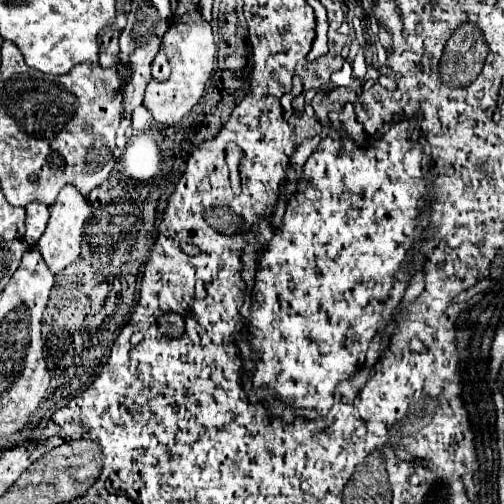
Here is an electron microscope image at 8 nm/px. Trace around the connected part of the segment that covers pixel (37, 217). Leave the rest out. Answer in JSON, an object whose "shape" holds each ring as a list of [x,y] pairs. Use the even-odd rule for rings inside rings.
{"shape":[[[32,201],[26,205],[26,233],[24,233],[24,241],[34,247],[36,239],[40,239],[40,235],[44,233],[44,227],[48,223],[48,215],[50,209],[46,203],[40,201]]]}

